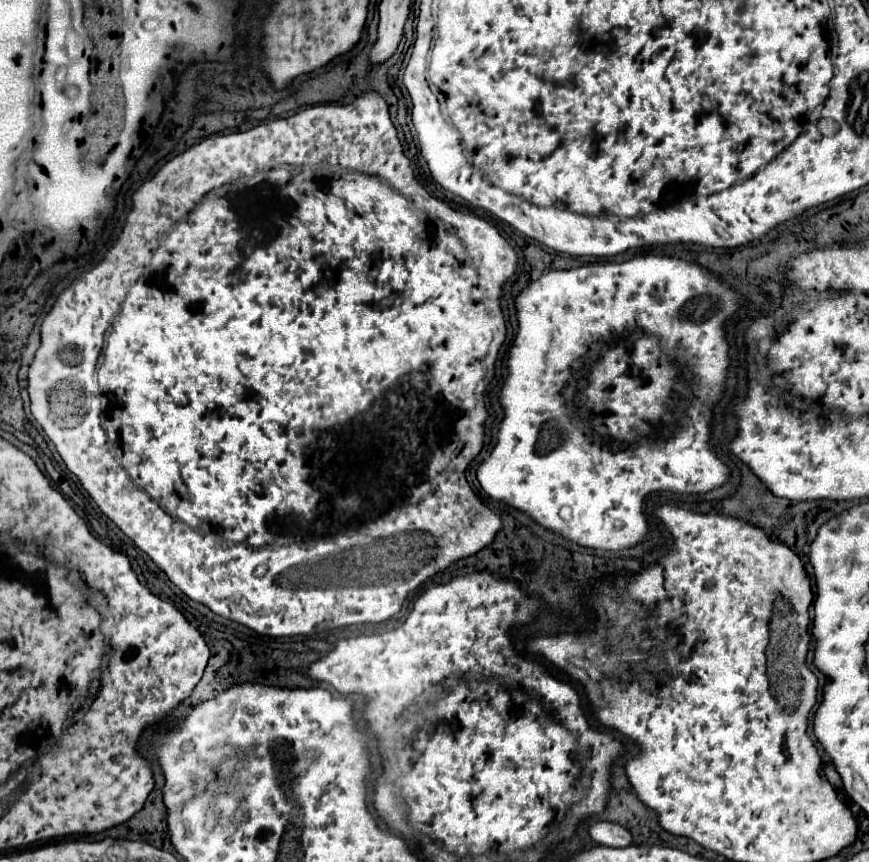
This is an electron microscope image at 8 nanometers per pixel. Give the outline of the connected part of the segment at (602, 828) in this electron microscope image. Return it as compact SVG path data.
M593 822L589 826L589 836L597 844L609 844L609 846L631 844L631 834L615 822Z

